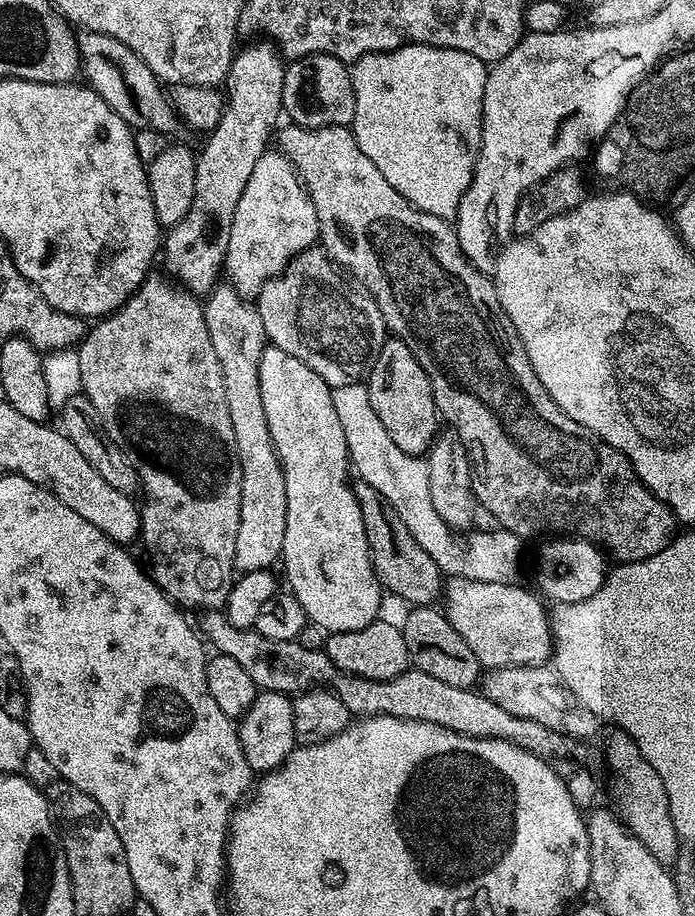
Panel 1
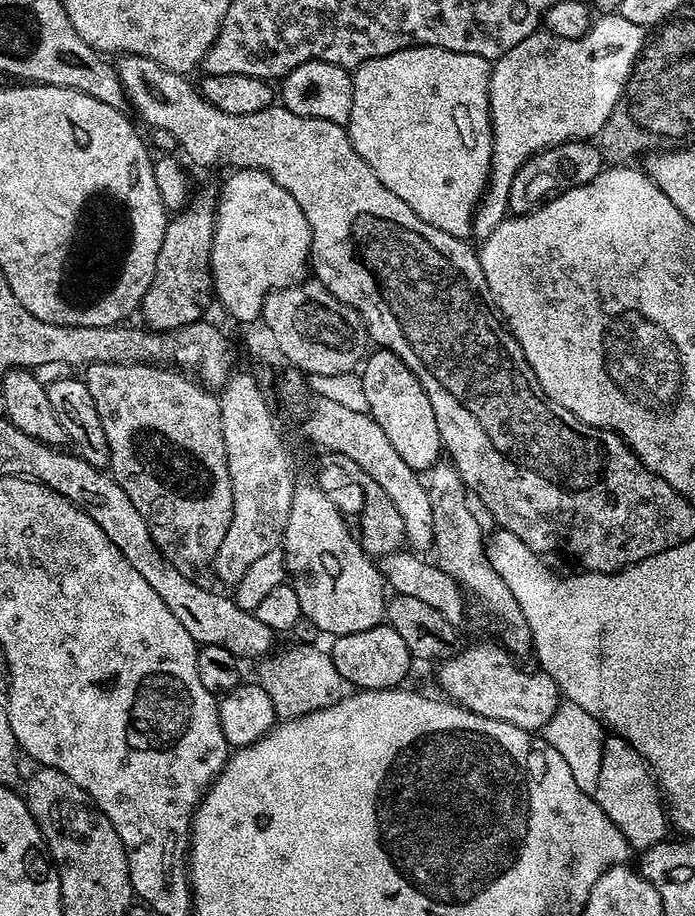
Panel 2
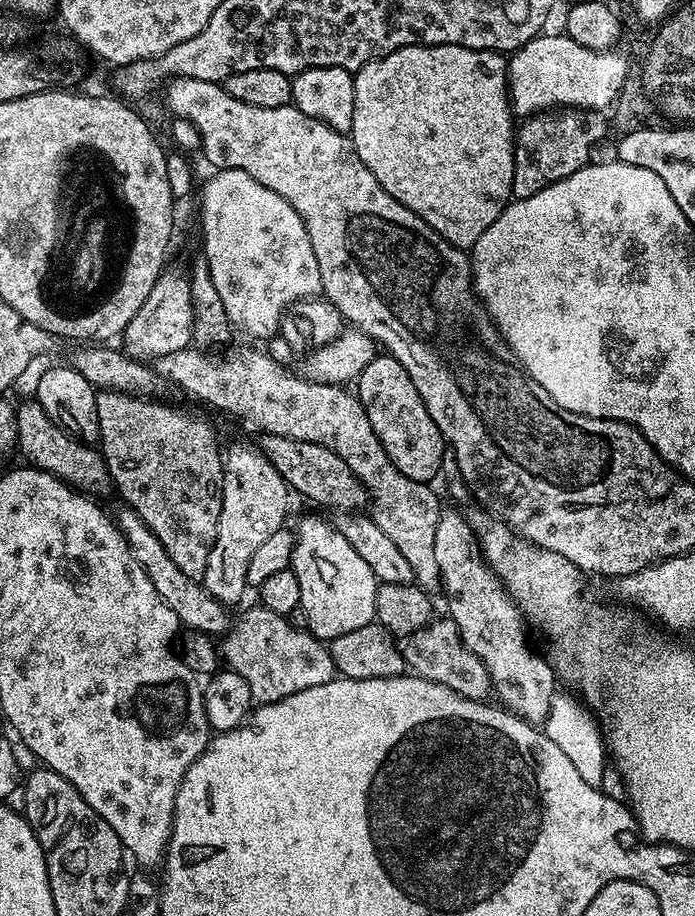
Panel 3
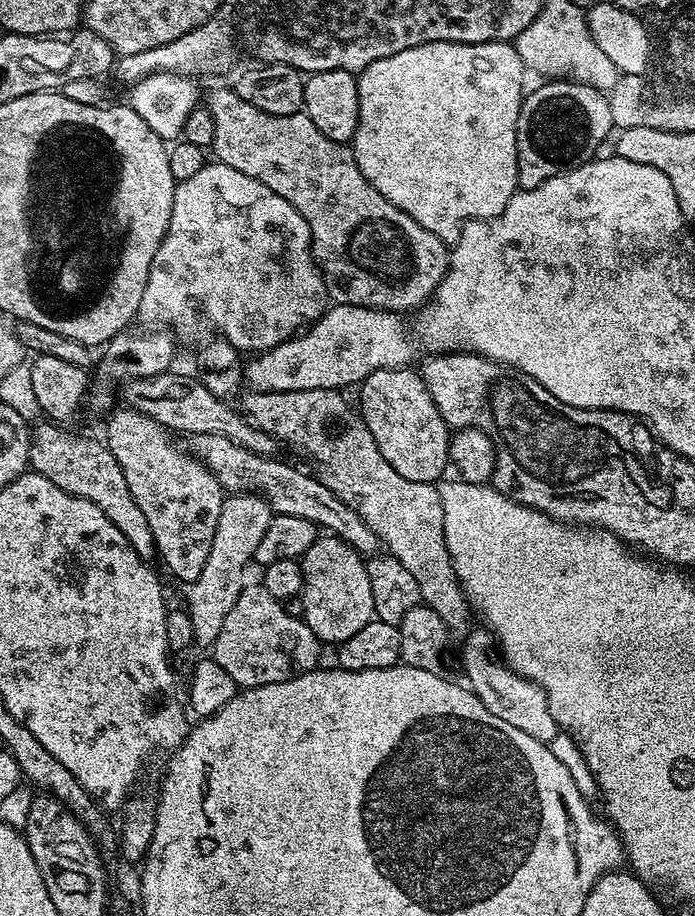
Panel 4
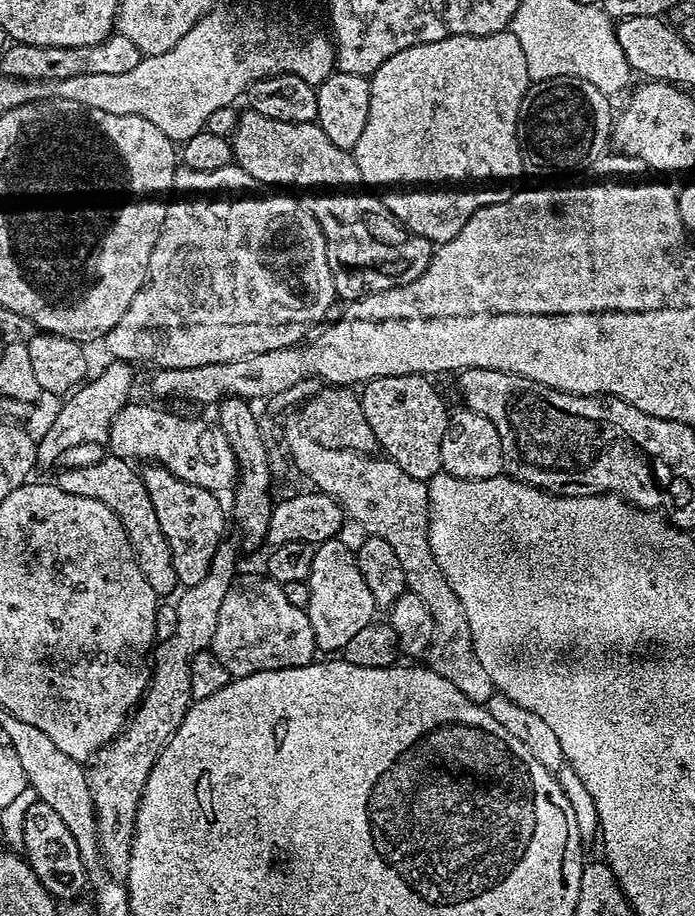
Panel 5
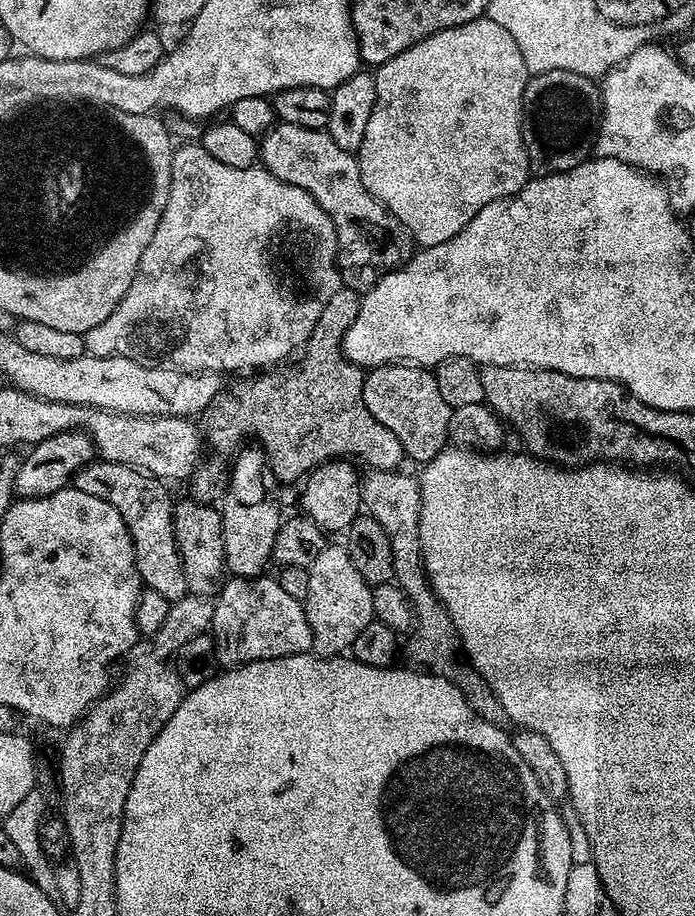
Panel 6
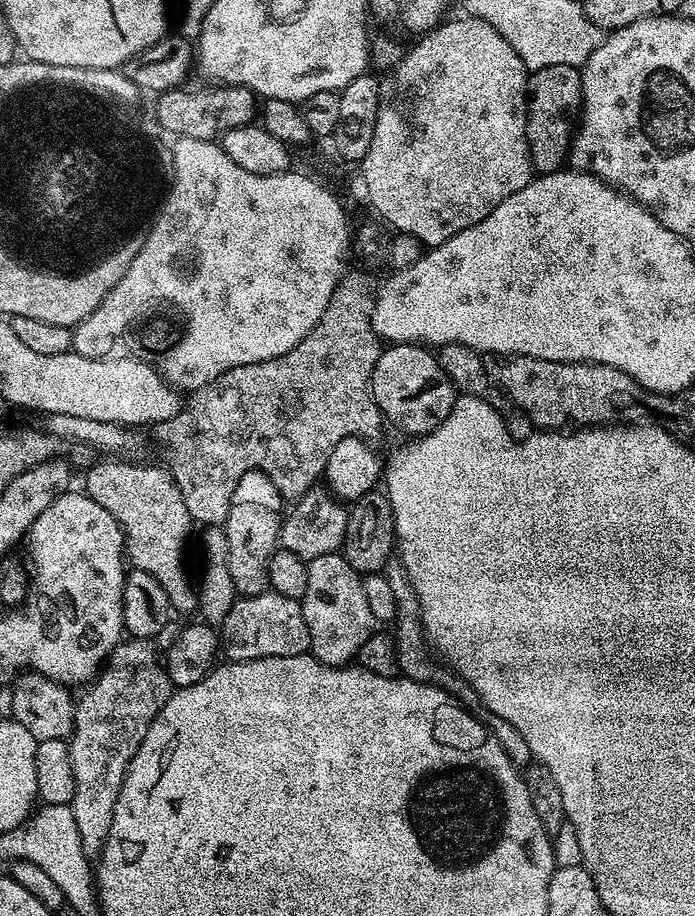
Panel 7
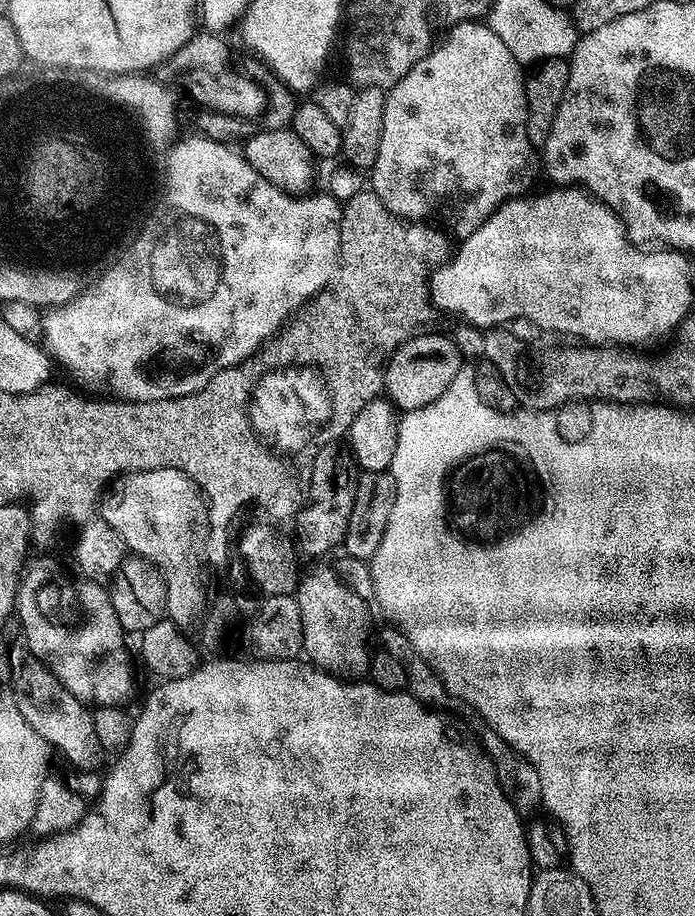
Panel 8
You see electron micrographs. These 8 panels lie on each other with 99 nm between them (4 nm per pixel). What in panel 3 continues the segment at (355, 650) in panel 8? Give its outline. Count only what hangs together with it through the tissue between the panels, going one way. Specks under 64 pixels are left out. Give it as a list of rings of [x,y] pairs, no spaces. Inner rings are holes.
[[[308,516],[300,525],[295,525],[296,545],[290,565],[292,573],[298,578],[298,591],[302,594],[300,608],[308,619],[307,631],[318,639],[330,642],[338,638],[338,634],[350,634],[350,630],[359,630],[361,626],[373,623],[376,619],[376,575],[366,566],[366,561],[342,538],[342,534],[336,529],[335,523],[323,520],[320,516]]]

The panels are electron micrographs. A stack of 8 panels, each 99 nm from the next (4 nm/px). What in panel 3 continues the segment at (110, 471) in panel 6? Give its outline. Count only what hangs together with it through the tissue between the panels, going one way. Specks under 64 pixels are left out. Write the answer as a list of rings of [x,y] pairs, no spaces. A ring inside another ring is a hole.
[[[28,398],[17,403],[17,445],[19,451],[24,451],[29,456],[31,463],[44,472],[85,494],[97,494],[110,488],[108,467],[103,455],[93,445],[84,444],[75,436],[64,431],[46,415],[36,403],[35,399]],[[24,403],[24,404],[21,404]],[[96,451],[96,452],[95,452]]]

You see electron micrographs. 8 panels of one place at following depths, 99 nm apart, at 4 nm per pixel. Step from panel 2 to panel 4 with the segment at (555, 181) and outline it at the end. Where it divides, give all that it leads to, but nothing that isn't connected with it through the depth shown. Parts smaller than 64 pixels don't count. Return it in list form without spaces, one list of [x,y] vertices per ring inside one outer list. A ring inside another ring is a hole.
[[[552,78],[542,83],[546,84],[525,95],[518,114],[516,145],[521,189],[533,188],[560,172],[589,163],[599,153],[596,151],[600,143],[614,132],[609,97],[603,91],[569,78]]]

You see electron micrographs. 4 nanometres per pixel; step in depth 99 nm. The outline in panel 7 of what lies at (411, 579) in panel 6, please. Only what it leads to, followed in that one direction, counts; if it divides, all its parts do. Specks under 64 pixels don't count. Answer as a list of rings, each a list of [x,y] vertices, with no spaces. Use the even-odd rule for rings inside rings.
[[[393,558],[388,561],[386,575],[394,594],[394,606],[396,607],[394,639],[400,672],[407,676],[409,680],[417,680],[423,684],[433,684],[436,688],[441,688],[450,693],[463,708],[468,709],[469,712],[475,715],[477,720],[481,720],[488,727],[488,730],[494,734],[494,738],[498,738],[498,742],[502,746],[502,750],[506,750],[510,762],[514,762],[516,767],[521,770],[527,769],[533,763],[534,757],[530,746],[526,746],[526,738],[522,738],[522,734],[518,734],[517,728],[510,726],[510,722],[506,722],[506,718],[498,718],[498,714],[494,714],[489,708],[484,707],[484,703],[480,701],[478,694],[470,686],[470,682],[466,682],[458,673],[453,672],[439,659],[434,658],[433,649],[424,634],[424,623],[420,620],[418,596],[414,586],[408,581],[406,566],[398,558]]]

